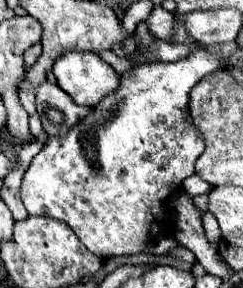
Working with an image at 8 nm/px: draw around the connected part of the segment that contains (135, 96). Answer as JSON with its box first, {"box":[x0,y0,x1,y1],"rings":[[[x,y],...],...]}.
{"box":[21,48,223,258],"rings":[[[207,48],[179,60],[179,62],[151,62],[133,66],[127,76],[121,78],[121,88],[93,112],[71,128],[65,136],[47,138],[43,150],[33,158],[29,170],[23,176],[21,200],[31,216],[49,216],[69,224],[79,240],[99,258],[139,254],[151,240],[173,230],[171,210],[167,206],[169,194],[181,186],[181,182],[195,174],[195,160],[203,154],[205,144],[201,132],[191,120],[187,110],[191,88],[205,76],[223,68],[217,54]]]}

